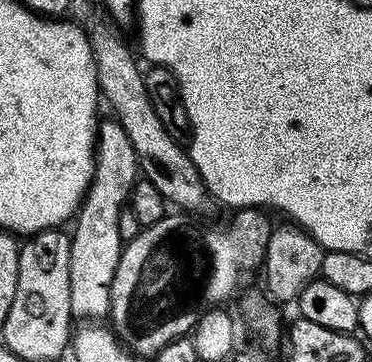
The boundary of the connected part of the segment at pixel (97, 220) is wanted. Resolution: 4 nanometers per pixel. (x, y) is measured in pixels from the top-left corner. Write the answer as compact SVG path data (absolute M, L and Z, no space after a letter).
M114 117L104 118L95 133L95 172L87 195L74 216L75 231L70 232L69 301L71 314L79 321L99 321L111 310L111 286L125 235L119 232L119 218L125 215L135 180L140 174L139 158L129 141L129 133Z

